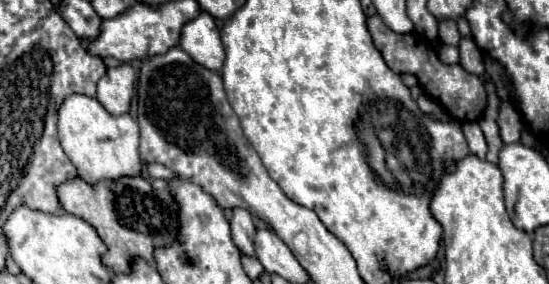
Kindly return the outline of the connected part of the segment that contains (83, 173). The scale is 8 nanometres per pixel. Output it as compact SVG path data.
M81 94L65 98L59 108L59 140L79 176L91 186L103 180L141 176L143 160L139 156L139 124L129 114L111 116L95 98Z

